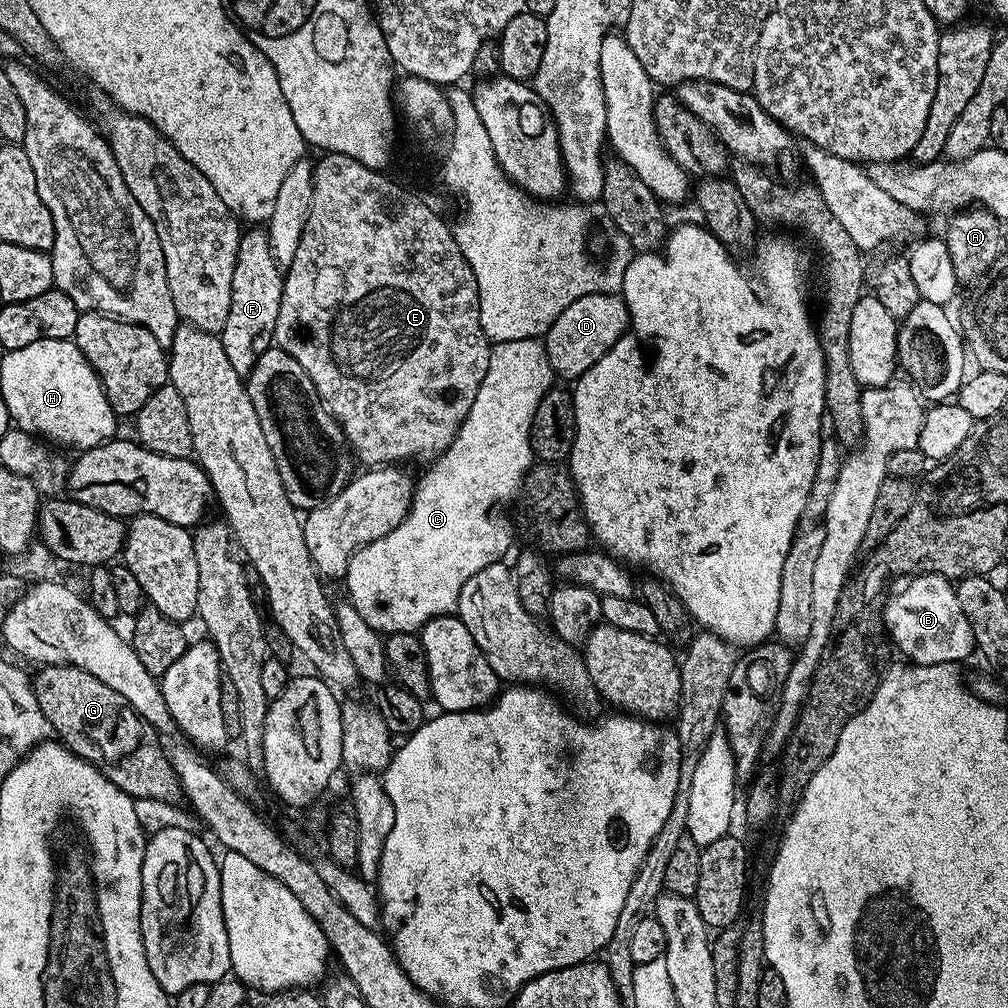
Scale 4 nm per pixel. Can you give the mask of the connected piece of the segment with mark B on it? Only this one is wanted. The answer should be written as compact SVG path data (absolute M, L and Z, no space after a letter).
M925 574L911 577L901 592L896 592L882 604L882 619L887 639L896 643L901 657L913 664L951 664L964 660L974 652L976 643L958 606L956 589L953 581L947 576Z

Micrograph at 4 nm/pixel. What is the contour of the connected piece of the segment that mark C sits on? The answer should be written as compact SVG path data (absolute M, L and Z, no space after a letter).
M539 339L492 344L490 366L486 370L486 378L482 378L482 382L478 386L478 394L474 398L474 406L470 406L470 414L466 414L462 426L457 430L456 437L450 442L448 449L431 461L430 467L432 469L421 480L418 480L412 493L412 505L408 507L408 513L402 518L398 526L394 526L394 530L390 530L390 534L386 534L374 542L362 546L352 555L352 561L348 563L348 575L346 577L346 583L348 583L347 599L358 610L358 614L362 614L362 618L375 632L381 634L391 634L393 632L419 633L426 622L430 622L439 616L453 615L458 609L458 598L462 594L462 586L466 586L466 582L470 582L470 578L474 578L474 574L478 574L478 570L482 570L488 564L501 563L505 559L504 555L507 554L508 547L512 544L512 532L508 529L507 518L500 513L500 507L515 492L517 495L521 491L524 477L528 475L528 470L534 463L532 455L532 419L534 418L534 410L541 398L548 393L549 388L553 387L553 384L554 373L550 362L546 358L543 343Z

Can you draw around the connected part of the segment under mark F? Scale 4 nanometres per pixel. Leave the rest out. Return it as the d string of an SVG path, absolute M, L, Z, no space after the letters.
M252 226L240 237L238 254L234 262L234 282L232 283L232 293L230 294L230 314L226 314L226 326L219 332L222 342L222 350L226 350L226 358L230 358L230 366L234 366L236 373L241 378L247 378L254 370L254 362L266 350L273 347L276 339L276 323L278 322L278 310L282 302L284 293L284 276L276 259L270 254L270 242L268 233L263 227Z

